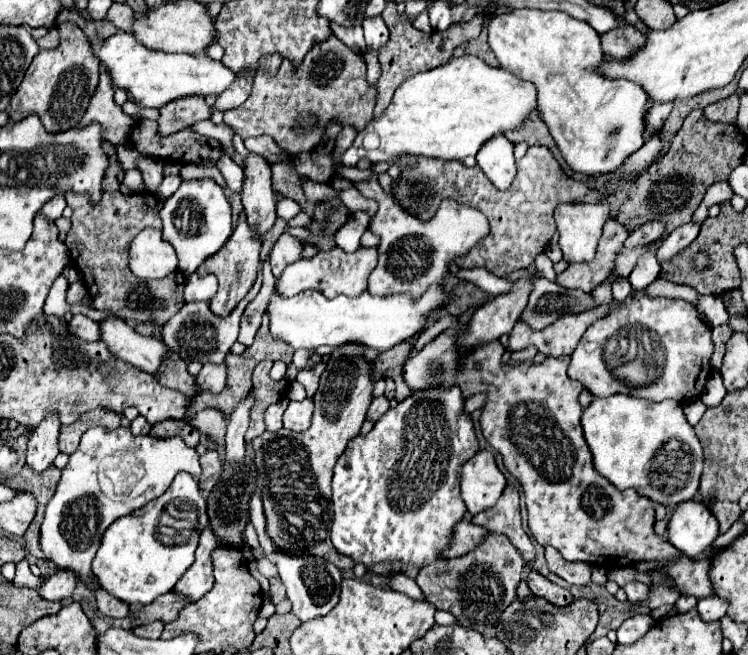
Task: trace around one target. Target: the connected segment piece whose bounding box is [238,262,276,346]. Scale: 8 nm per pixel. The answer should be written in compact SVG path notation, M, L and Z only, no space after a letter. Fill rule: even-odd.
M264 262L262 266L262 272L264 272L264 282L262 282L262 288L258 292L258 296L246 306L244 314L242 314L242 322L240 322L240 336L238 336L238 342L244 344L244 346L250 346L260 324L262 324L262 316L266 312L266 306L268 306L268 298L272 298L272 292L274 292L274 284L276 284L276 278L272 276L270 272L270 264Z

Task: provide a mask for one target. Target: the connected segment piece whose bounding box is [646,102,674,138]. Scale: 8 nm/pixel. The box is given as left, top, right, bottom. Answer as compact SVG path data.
M668 102L668 104L652 104L652 108L648 110L648 114L646 114L646 138L656 130L656 128L660 128L664 122L666 122L666 118L670 116L670 112L672 112L672 102Z

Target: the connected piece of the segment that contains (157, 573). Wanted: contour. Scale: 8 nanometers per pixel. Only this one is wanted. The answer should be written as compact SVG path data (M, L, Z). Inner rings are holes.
M180 472L160 498L136 510L132 516L116 520L116 524L104 532L102 544L92 562L92 574L100 582L100 588L114 598L124 600L128 606L146 606L156 600L156 596L170 592L192 566L194 550L206 524L206 500L200 494L198 482L190 474ZM168 504L174 504L180 510L190 510L196 518L174 518L168 514Z

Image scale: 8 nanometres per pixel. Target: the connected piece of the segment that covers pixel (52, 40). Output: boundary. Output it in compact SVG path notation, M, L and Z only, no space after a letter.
M54 24L52 30L48 30L46 36L38 38L38 46L40 46L40 48L56 48L58 42L60 42L60 36L58 36L58 26L56 26L56 24Z

